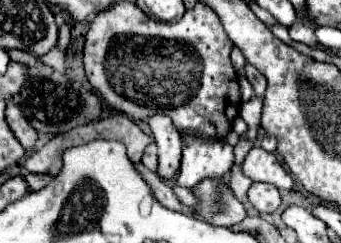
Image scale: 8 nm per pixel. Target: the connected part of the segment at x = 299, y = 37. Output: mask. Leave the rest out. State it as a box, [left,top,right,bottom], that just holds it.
[290,23,320,49]

